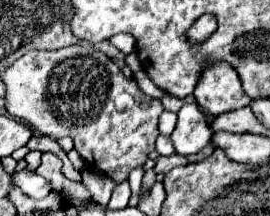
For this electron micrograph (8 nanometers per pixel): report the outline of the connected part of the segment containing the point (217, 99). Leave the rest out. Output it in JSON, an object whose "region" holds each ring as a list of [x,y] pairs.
{"region":[[[207,63],[195,85],[195,101],[207,115],[221,115],[247,107],[251,99],[245,95],[237,71],[229,63]]]}

